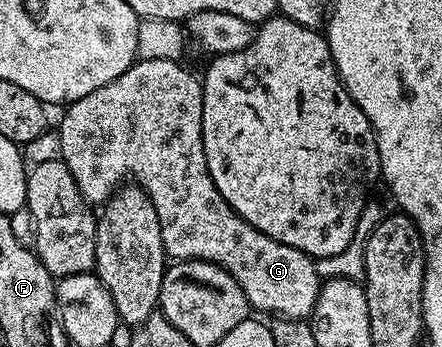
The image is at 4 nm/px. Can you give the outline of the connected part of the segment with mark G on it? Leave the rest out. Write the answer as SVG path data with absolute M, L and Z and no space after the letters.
M138 59L133 62L131 68L123 71L123 75L119 75L119 79L111 79L111 83L83 95L83 99L70 101L67 108L62 112L66 113L61 117L61 129L59 128L61 138L60 160L64 161L67 171L71 171L73 182L77 185L78 194L84 197L86 202L93 207L104 206L105 202L117 192L126 178L132 179L145 190L145 194L148 195L151 203L157 209L159 227L163 235L163 247L170 258L177 261L210 261L220 265L221 268L226 269L232 275L235 283L239 283L239 287L243 287L243 295L249 300L250 306L256 312L258 309L261 313L274 313L272 316L277 319L300 322L312 314L315 299L319 295L323 284L323 278L316 273L314 258L308 257L303 251L299 251L295 247L287 247L283 243L263 235L263 231L251 227L251 223L244 221L223 199L223 195L219 195L219 191L207 171L207 159L203 151L203 95L201 94L201 83L196 76L193 78L183 66L184 64L168 61L167 59L147 59L146 61Z

